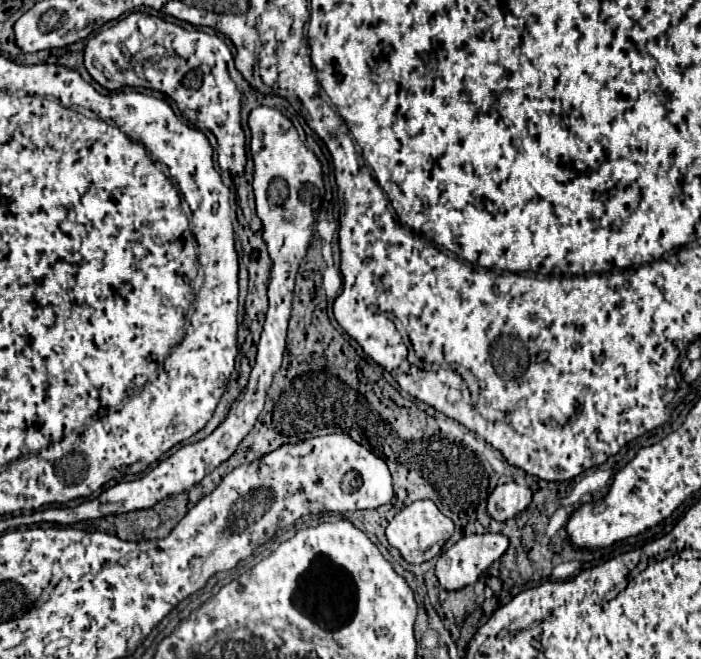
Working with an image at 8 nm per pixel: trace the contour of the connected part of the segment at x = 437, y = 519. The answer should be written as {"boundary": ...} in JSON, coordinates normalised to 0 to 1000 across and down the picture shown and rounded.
{"boundary":[[[596,759],[579,768],[559,786],[559,792],[551,801],[553,822],[571,835],[579,853],[588,853],[588,856],[602,856],[622,847],[631,829],[636,825],[636,819],[645,813],[645,807],[648,807],[648,792],[639,783],[633,783],[616,759]]]}

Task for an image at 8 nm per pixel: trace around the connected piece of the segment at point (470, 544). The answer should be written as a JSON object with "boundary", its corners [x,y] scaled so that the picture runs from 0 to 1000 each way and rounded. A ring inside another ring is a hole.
{"boundary":[[[673,810],[653,819],[642,835],[636,835],[622,853],[622,877],[628,877],[628,892],[633,895],[656,895],[668,886],[676,886],[682,874],[699,862],[705,850],[710,850],[728,829],[728,819],[719,810]]]}

